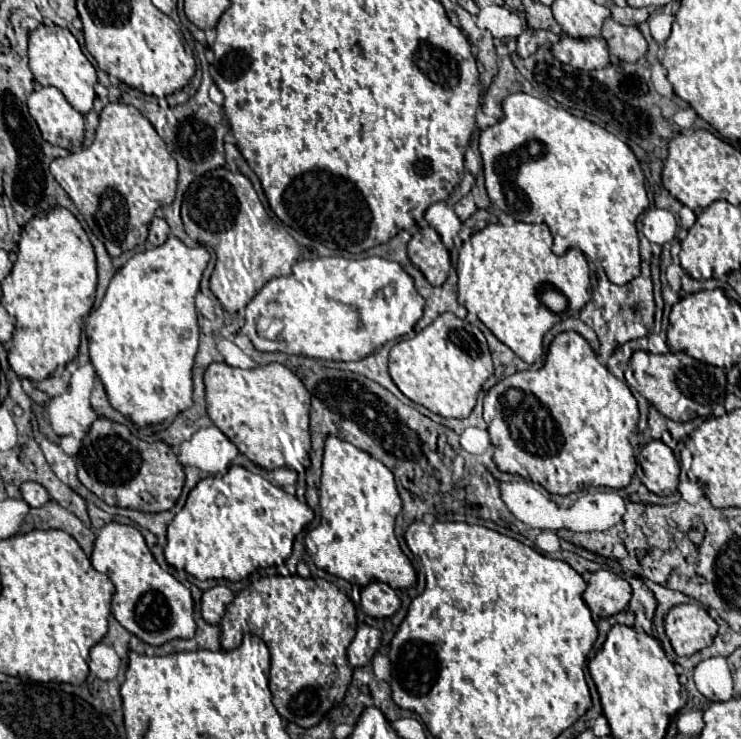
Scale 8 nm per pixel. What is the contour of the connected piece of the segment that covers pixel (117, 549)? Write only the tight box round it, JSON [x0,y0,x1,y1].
[92,523,196,647]

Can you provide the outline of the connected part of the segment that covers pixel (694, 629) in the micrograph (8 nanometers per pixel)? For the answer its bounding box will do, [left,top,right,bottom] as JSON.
[666,603,716,657]

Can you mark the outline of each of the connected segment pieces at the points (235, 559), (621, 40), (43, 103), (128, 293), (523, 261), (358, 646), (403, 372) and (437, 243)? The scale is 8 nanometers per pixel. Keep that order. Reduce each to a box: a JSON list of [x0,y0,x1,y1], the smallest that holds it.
[[164,465,314,581],[602,17,648,63],[28,87,84,151],[84,235,210,427],[458,223,592,363],[348,625,382,667],[390,313,494,419],[408,227,452,287]]

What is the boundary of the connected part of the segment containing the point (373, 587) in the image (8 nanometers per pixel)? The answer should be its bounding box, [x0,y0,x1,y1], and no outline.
[362,583,400,617]

